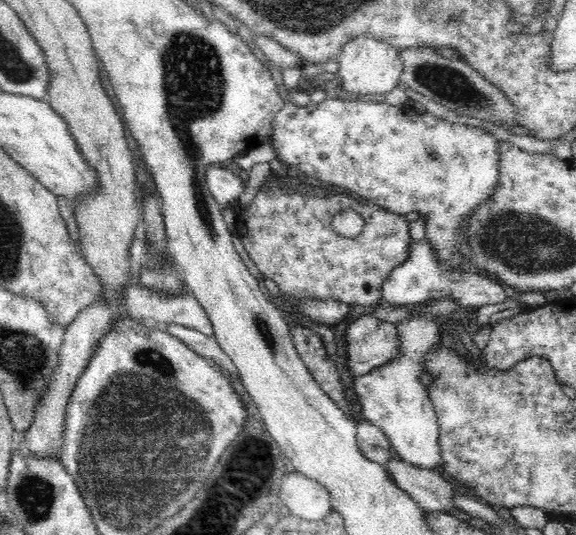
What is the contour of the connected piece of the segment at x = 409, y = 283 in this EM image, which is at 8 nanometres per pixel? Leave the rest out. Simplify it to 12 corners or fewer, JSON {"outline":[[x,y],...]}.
{"outline":[[428,238],[381,288],[382,303],[414,307],[451,297],[463,308],[501,304],[506,287],[440,264]]}

